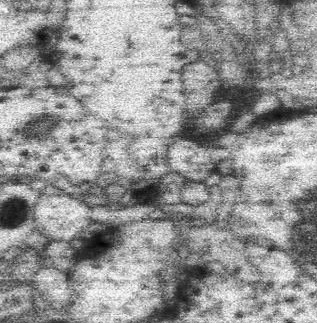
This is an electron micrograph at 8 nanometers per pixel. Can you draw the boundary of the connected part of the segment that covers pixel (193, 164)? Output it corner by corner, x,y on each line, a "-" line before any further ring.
176,135
166,147
168,171
178,173
188,181
210,181
216,174
212,163
213,149
203,146
199,140

